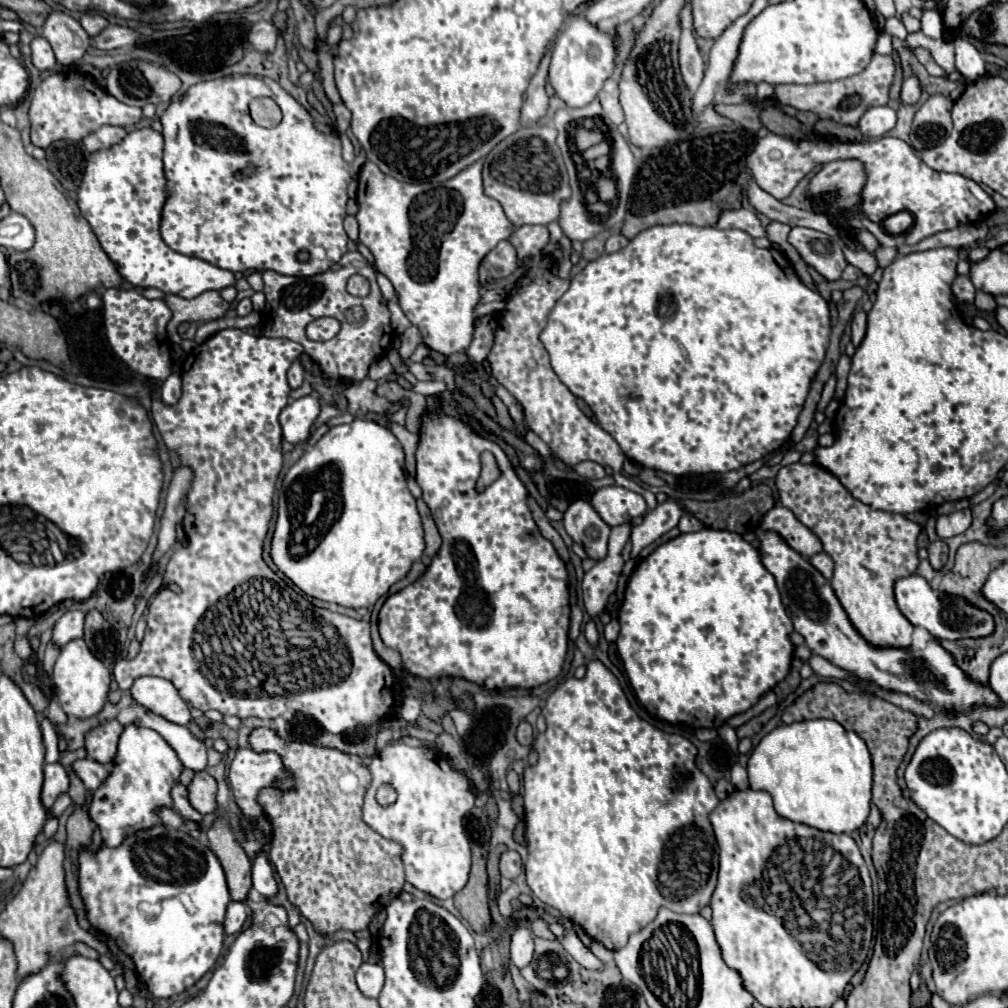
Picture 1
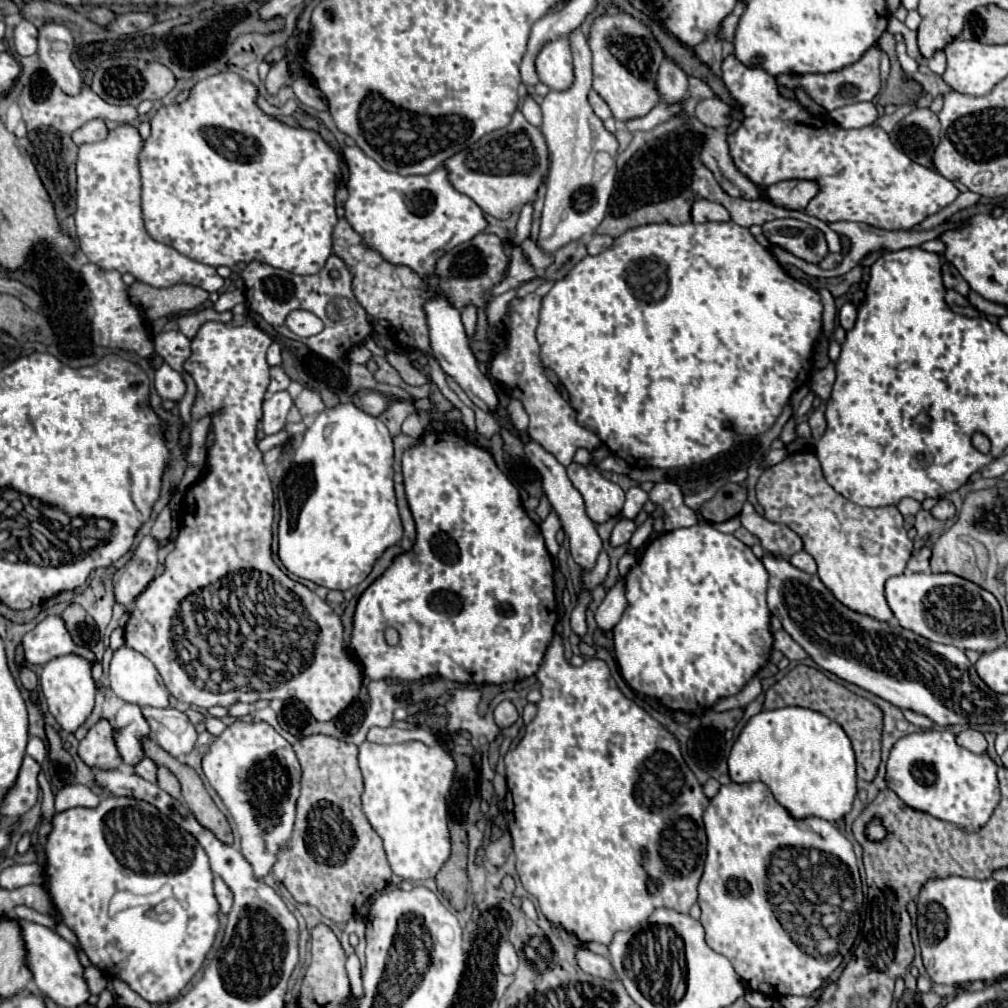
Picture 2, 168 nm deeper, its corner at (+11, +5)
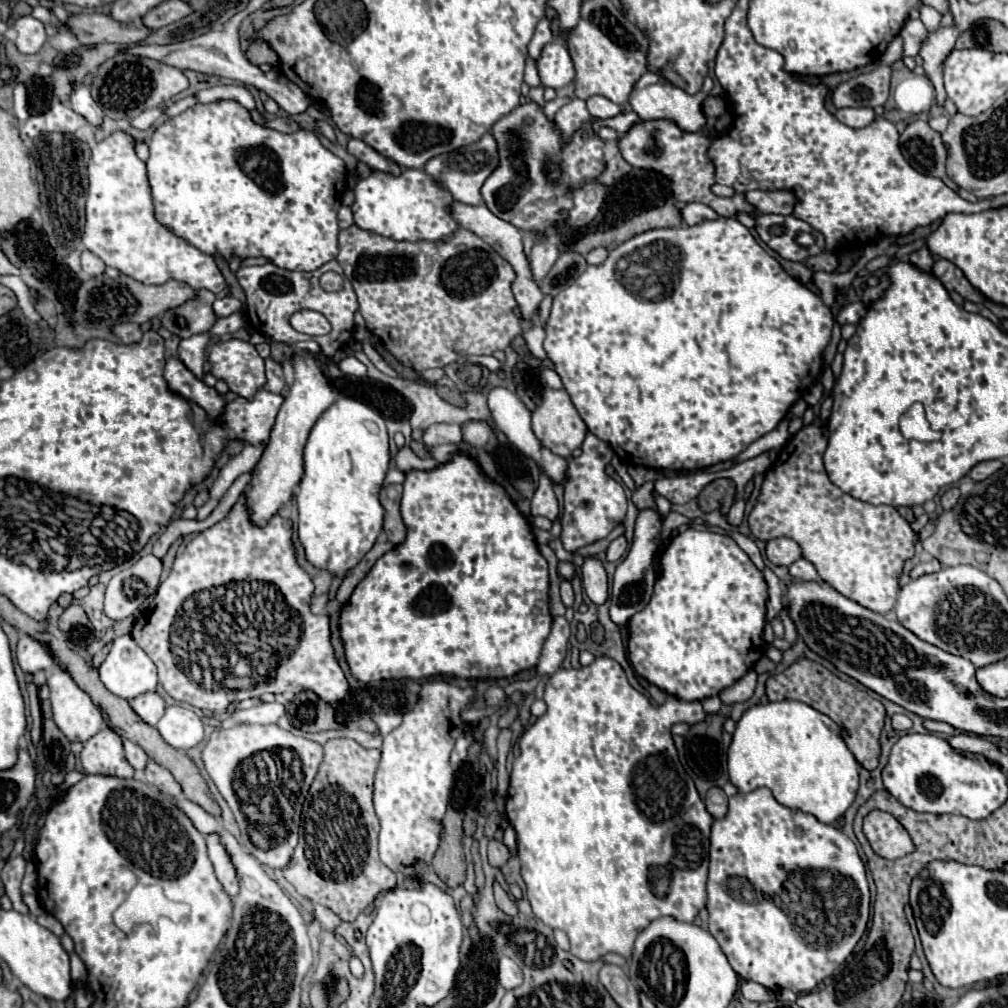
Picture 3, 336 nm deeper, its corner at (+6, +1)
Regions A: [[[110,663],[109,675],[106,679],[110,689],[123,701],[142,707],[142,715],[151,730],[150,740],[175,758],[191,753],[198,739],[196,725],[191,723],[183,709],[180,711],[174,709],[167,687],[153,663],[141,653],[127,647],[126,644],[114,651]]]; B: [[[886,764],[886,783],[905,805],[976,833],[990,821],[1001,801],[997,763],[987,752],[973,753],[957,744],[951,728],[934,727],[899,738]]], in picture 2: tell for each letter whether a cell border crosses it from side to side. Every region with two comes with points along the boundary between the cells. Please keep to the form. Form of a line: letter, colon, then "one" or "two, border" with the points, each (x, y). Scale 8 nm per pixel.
A: two, border (171, 705), (166, 707), (146, 705), (142, 707)
B: one

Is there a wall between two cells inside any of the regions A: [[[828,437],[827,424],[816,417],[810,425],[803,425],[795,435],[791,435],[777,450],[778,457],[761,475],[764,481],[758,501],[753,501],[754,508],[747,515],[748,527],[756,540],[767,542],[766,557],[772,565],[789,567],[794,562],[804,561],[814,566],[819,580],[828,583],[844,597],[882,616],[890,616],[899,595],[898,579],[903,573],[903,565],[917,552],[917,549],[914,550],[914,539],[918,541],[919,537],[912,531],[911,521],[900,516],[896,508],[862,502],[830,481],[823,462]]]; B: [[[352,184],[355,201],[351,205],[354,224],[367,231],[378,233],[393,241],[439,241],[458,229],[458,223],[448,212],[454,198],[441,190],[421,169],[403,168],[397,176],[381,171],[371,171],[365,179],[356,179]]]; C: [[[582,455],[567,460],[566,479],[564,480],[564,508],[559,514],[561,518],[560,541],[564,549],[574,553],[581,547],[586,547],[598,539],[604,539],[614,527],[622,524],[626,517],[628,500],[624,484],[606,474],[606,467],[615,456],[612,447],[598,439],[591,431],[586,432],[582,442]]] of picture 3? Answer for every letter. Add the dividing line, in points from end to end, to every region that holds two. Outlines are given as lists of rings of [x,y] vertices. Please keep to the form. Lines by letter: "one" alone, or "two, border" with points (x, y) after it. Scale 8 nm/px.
A: two, border (766, 541), (778, 536), (791, 538), (799, 547), (802, 560)
B: one
C: one

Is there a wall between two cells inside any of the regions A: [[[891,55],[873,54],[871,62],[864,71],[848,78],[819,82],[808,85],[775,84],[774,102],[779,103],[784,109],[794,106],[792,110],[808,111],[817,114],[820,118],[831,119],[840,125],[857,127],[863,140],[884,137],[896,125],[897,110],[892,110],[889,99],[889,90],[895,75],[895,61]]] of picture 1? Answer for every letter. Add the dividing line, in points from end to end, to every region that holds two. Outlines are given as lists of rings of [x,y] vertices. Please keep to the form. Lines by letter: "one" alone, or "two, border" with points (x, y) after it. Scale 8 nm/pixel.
A: two, border (890, 104), (870, 107), (859, 118), (857, 126)

